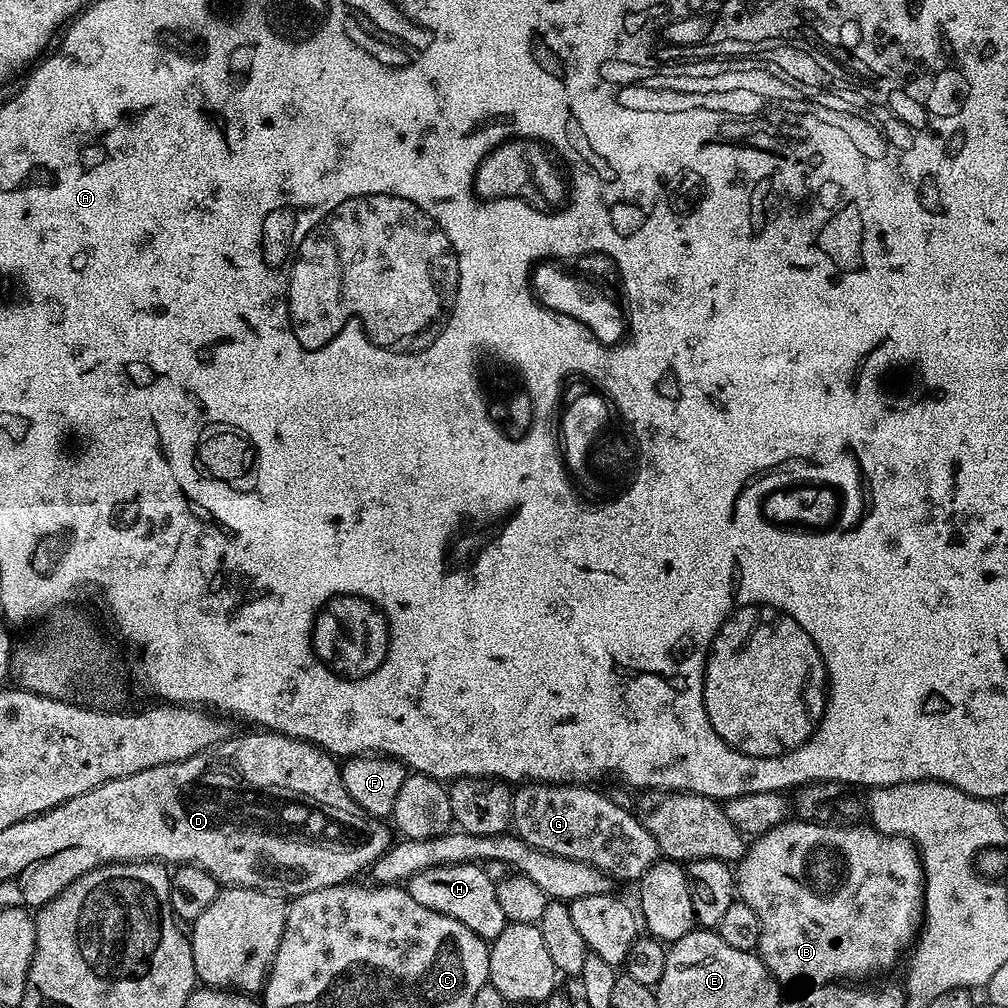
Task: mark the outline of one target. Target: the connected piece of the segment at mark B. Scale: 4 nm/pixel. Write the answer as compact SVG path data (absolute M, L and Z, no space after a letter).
M799 818L789 819L787 822L780 825L779 828L773 828L771 832L762 834L755 837L747 845L746 851L743 856L740 857L738 863L734 868L734 875L736 877L736 890L739 899L746 902L746 906L750 906L750 910L754 910L754 914L758 914L760 919L760 947L758 949L758 955L761 962L768 968L768 973L771 976L775 976L780 981L781 985L788 986L788 984L804 984L800 986L815 986L818 984L830 984L833 982L860 982L863 976L872 976L875 972L884 972L887 968L892 968L896 964L896 959L900 955L903 957L905 953L911 949L920 930L921 923L924 918L924 870L920 867L920 854L916 850L916 845L911 840L907 840L905 836L883 836L881 832L876 831L871 826L865 826L865 828L859 828L856 824L834 824L835 822L817 823L814 820L803 820Z

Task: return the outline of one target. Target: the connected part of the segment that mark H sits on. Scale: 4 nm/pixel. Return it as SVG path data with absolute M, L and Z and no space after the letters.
M479 863L434 866L414 874L406 881L408 893L410 898L414 898L414 902L422 902L422 906L430 910L438 910L450 918L458 918L462 926L474 930L474 934L489 942L498 938L498 934L502 934L502 930L510 923L506 914L502 914L496 885L497 881L490 879Z

